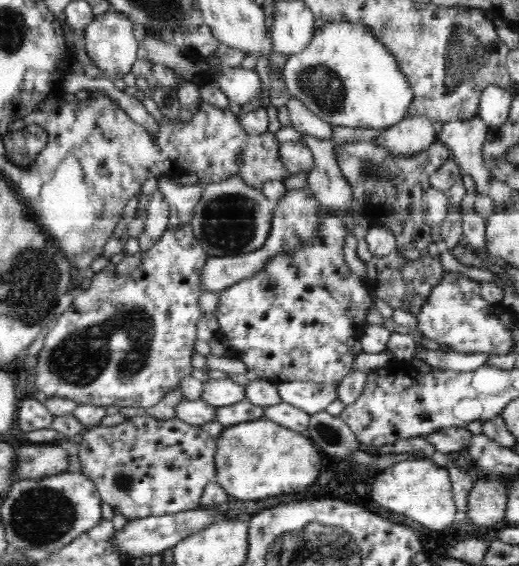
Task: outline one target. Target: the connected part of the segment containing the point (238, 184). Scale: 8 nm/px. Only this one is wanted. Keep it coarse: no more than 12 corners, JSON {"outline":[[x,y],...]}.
{"outline":[[240,176],[207,183],[189,225],[209,257],[263,247],[275,204]]}

